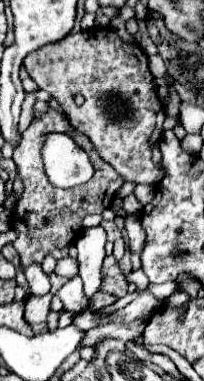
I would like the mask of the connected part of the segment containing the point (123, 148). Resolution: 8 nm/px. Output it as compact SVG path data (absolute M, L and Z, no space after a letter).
M92 28L70 34L70 38L54 46L30 52L24 58L24 66L38 88L60 102L70 124L90 138L100 158L122 174L124 180L136 184L158 184L162 180L162 170L152 162L152 144L162 136L162 122L166 116L156 96L154 76L148 70L148 56L140 46L126 44L112 28Z

